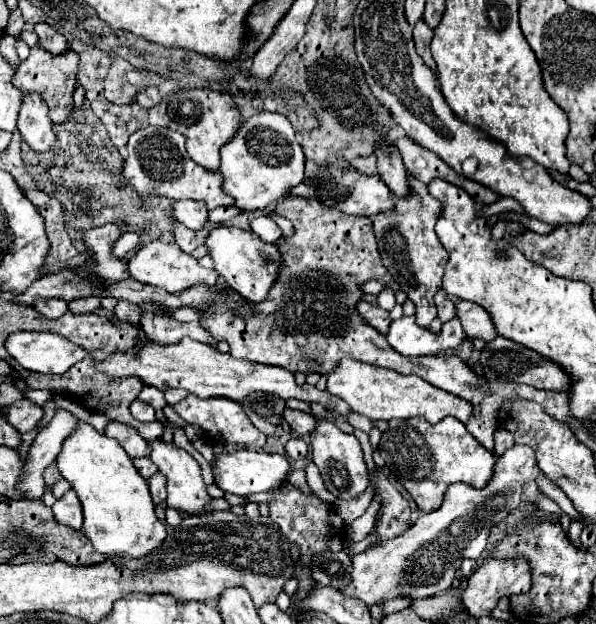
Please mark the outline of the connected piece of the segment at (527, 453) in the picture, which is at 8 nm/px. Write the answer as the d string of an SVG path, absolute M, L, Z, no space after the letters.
M513 445L511 449L507 449L495 465L495 479L491 483L487 483L487 487L477 489L473 485L467 483L455 483L447 489L447 495L443 499L443 505L431 513L421 515L415 525L411 529L407 529L405 533L397 535L395 539L387 539L383 543L375 543L373 547L367 547L365 551L357 553L351 557L351 579L349 583L341 589L343 595L347 597L357 597L361 601L365 601L367 605L377 605L379 601L389 601L389 599L397 599L397 597L405 597L405 599L417 599L417 597L431 597L437 595L445 589L451 587L461 561L465 557L471 559L479 559L485 545L487 545L487 535L491 531L491 527L495 523L499 523L509 511L517 509L517 505L521 503L521 493L523 493L523 485L527 481L535 481L539 477L541 469L537 467L537 459L535 459L535 451L527 445Z

